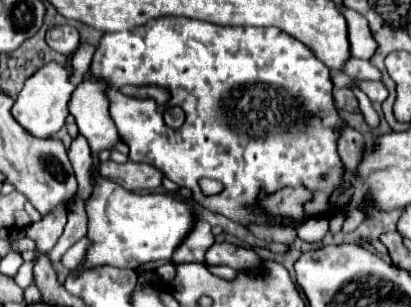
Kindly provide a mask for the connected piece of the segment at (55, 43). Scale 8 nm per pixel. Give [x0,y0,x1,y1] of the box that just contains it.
[47,24,79,54]

